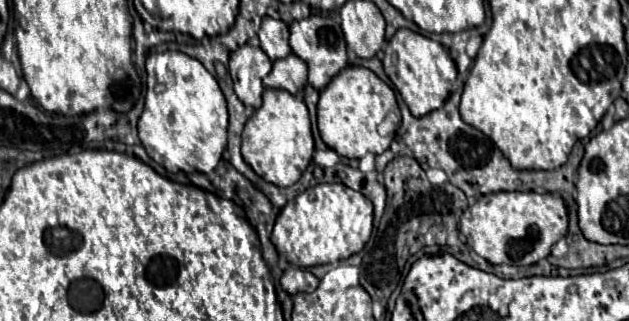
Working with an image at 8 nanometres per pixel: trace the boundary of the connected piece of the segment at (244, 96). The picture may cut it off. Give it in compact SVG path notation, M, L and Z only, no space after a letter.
M244 44L230 54L228 72L234 82L234 92L248 108L262 106L264 84L262 78L272 70L270 58L260 50L260 46Z

